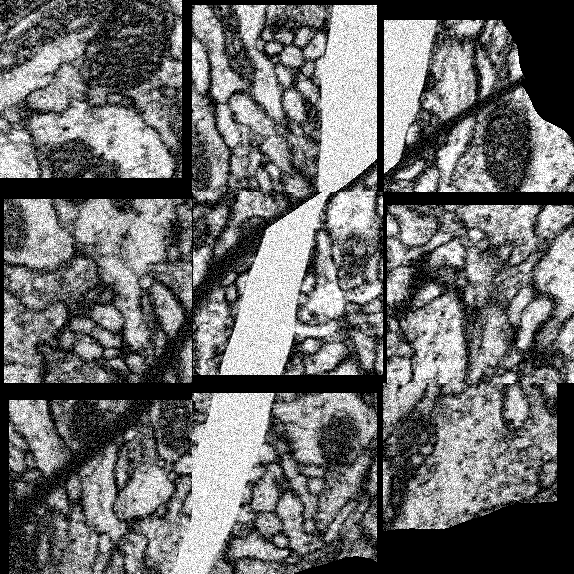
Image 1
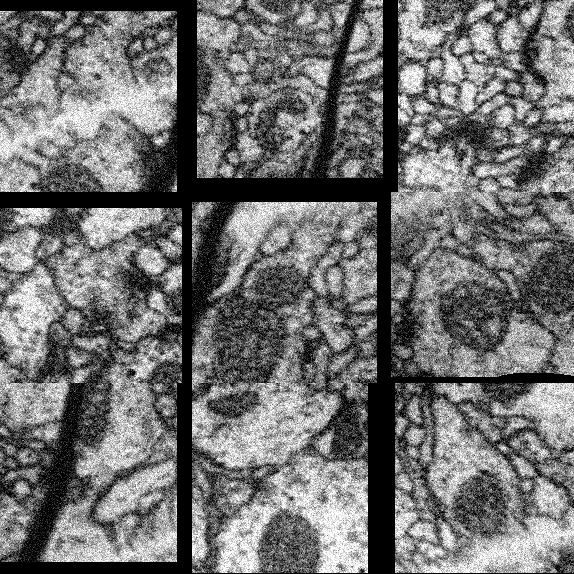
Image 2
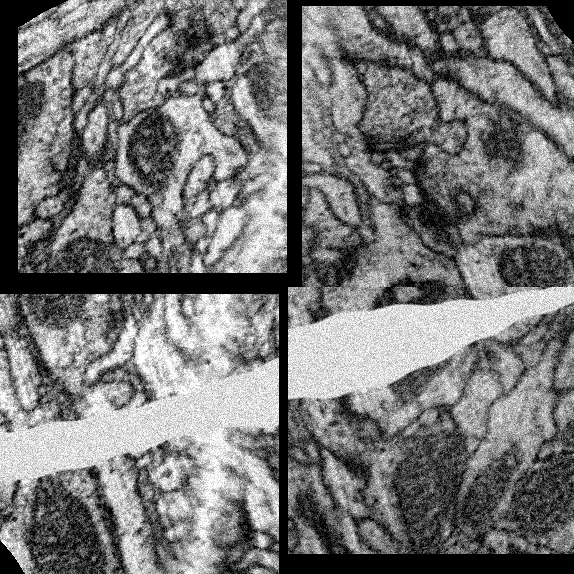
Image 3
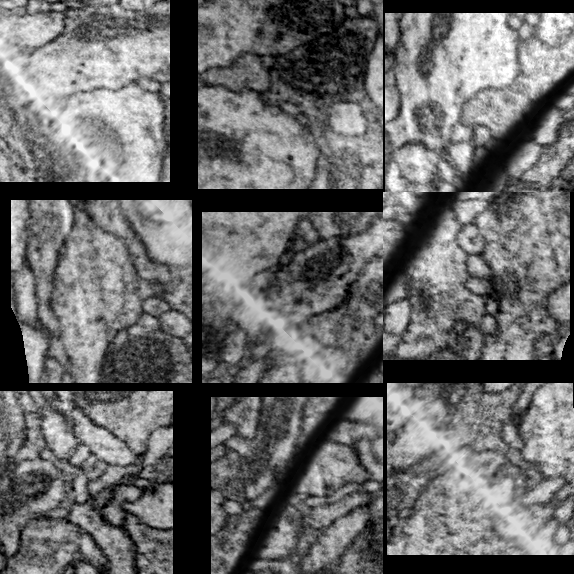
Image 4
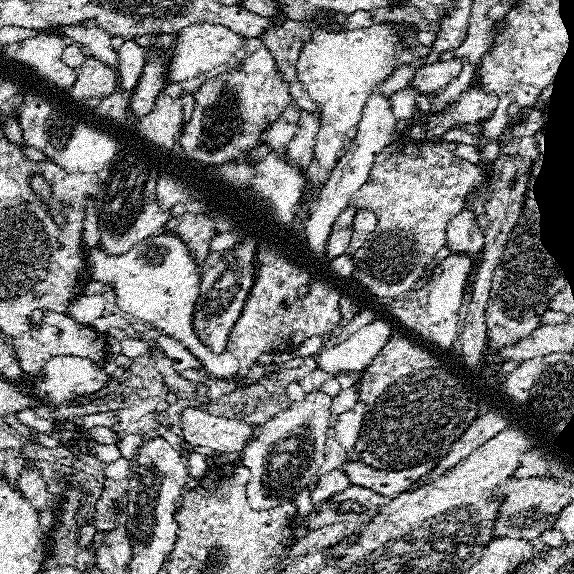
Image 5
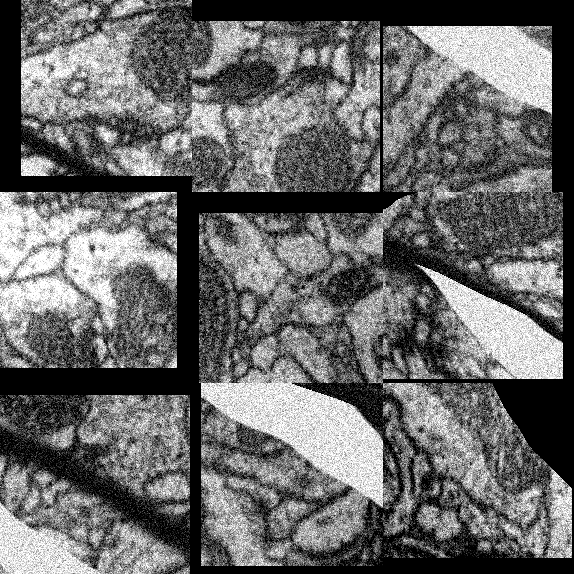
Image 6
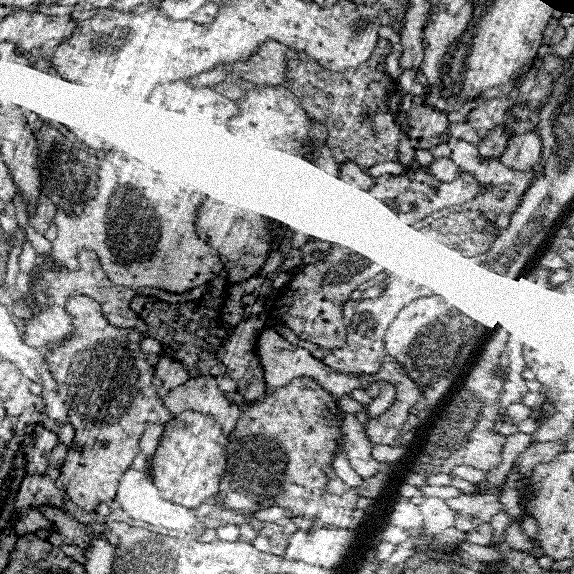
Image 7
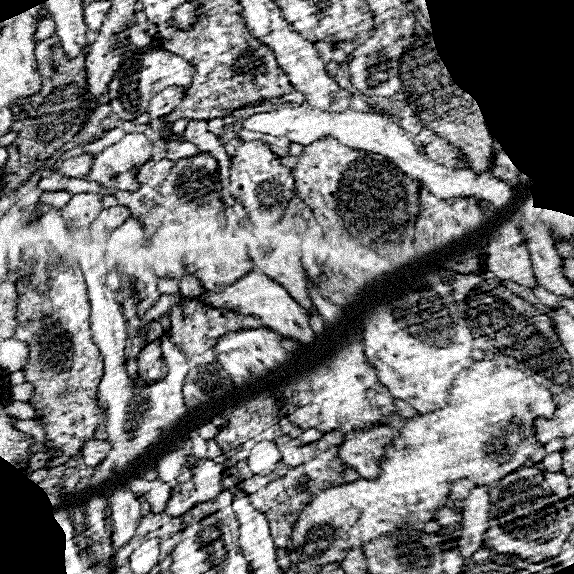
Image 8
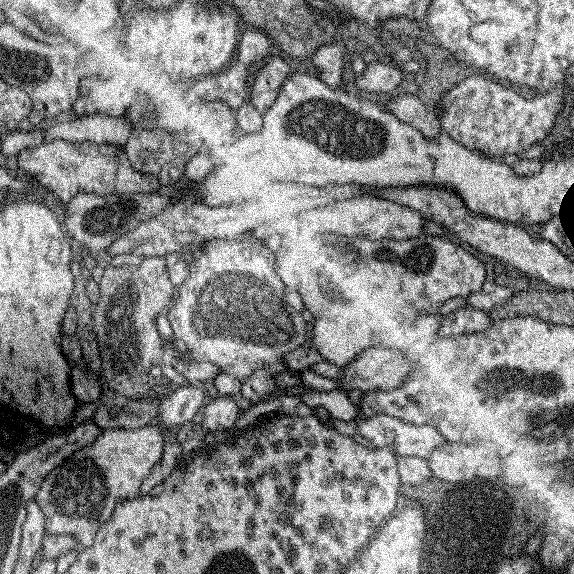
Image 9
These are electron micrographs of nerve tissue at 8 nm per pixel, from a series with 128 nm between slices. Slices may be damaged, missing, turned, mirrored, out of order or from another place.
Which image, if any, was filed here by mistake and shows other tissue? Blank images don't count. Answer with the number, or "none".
9

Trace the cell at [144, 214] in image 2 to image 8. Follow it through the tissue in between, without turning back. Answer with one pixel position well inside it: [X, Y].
[489, 426]

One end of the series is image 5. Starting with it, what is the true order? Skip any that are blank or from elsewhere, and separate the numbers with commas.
5, 6, 3, 1, 4, 8, 7, 2

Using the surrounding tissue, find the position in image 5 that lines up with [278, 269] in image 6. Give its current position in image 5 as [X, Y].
[152, 91]

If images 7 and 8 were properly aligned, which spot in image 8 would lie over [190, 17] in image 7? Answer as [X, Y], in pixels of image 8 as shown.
[465, 477]

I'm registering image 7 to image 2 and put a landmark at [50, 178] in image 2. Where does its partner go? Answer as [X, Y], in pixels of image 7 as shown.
[236, 442]

